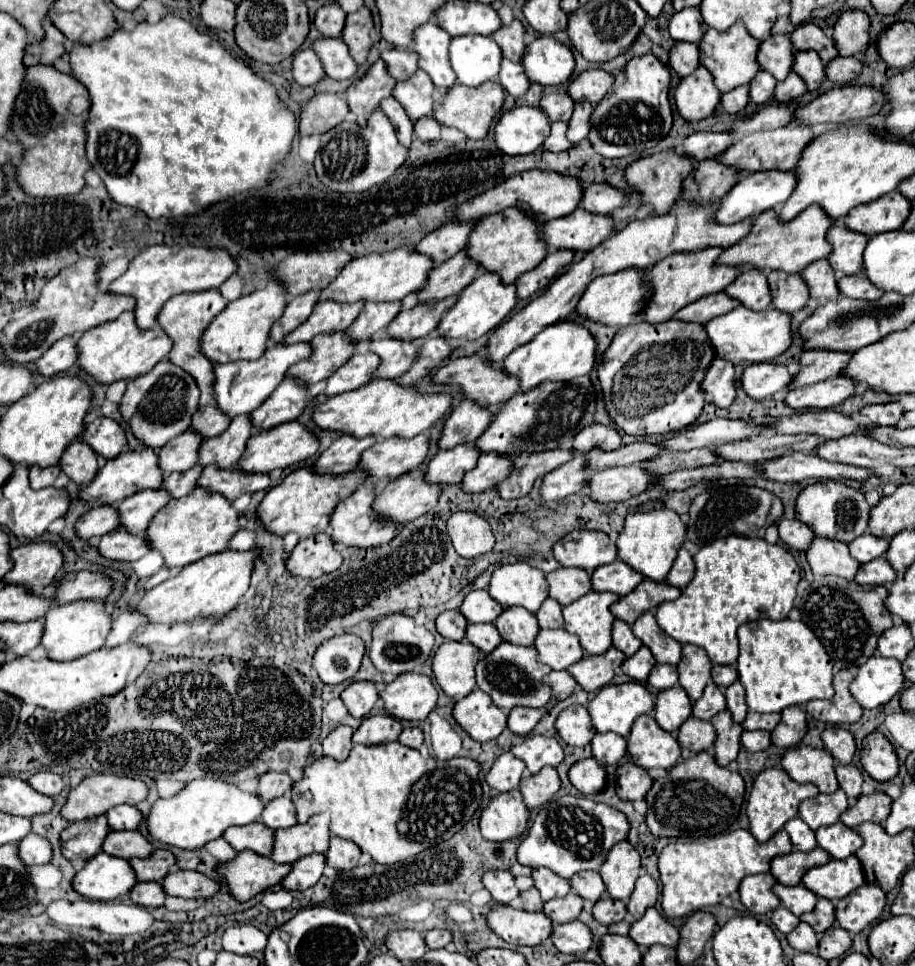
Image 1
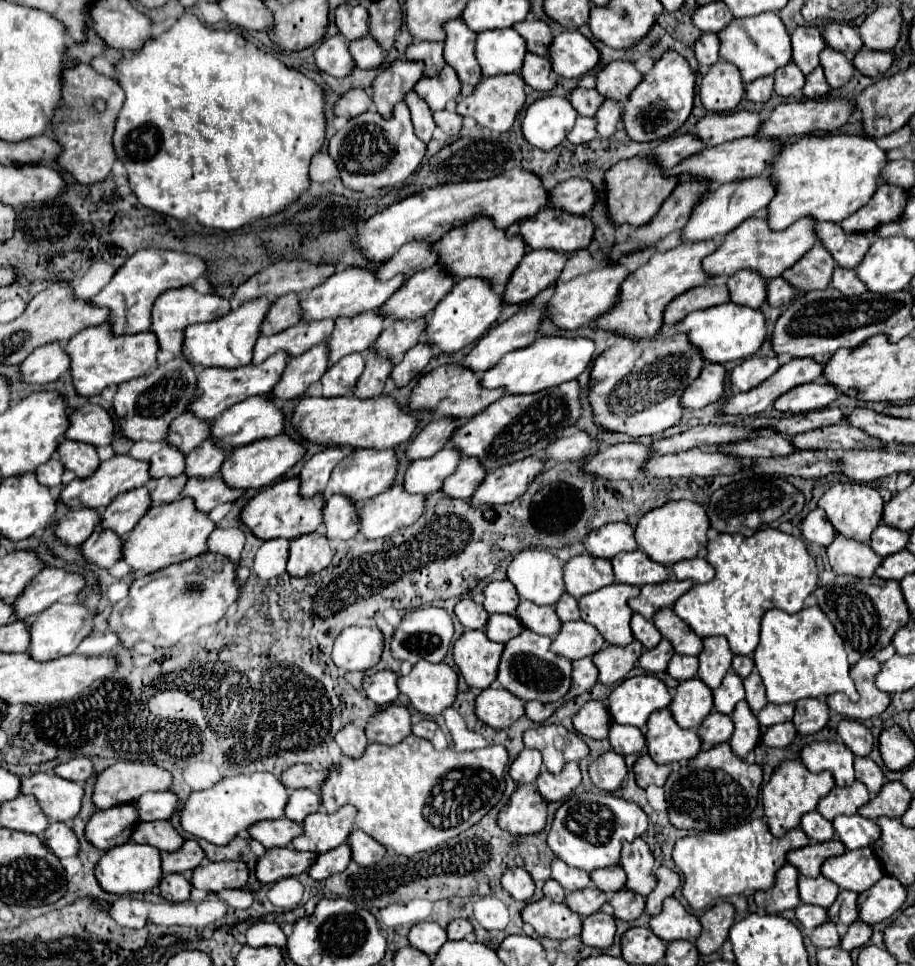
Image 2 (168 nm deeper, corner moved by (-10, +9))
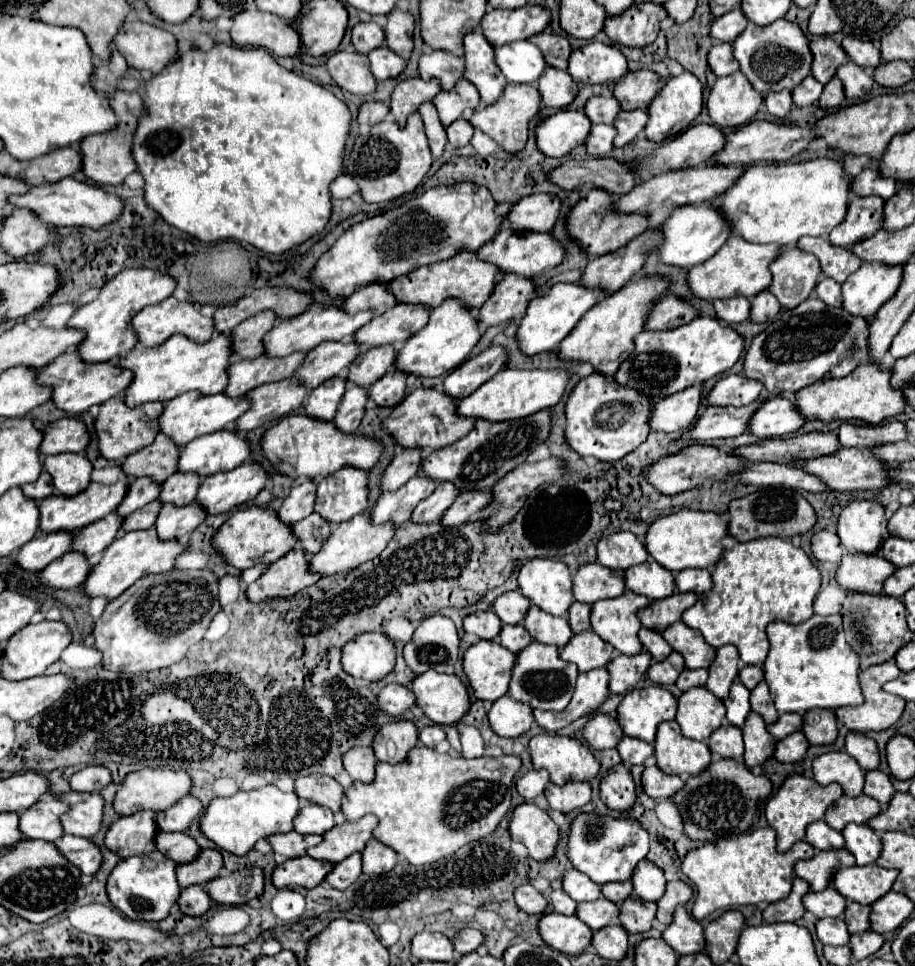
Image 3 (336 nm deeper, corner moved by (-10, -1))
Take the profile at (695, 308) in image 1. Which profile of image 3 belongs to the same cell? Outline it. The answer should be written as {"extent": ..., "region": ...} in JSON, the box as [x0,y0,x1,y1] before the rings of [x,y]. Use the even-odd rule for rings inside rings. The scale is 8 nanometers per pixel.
{"extent":[644,294,698,330],"region":[[[666,294],[662,296],[662,300],[654,302],[654,308],[650,312],[650,316],[646,316],[646,324],[644,330],[672,330],[678,328],[690,320],[694,320],[698,316],[698,312],[684,300]]]}

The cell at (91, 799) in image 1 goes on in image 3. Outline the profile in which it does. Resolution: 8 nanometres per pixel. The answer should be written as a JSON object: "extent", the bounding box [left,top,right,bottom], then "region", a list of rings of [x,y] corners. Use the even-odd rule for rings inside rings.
{"extent":[114,768,192,816],"region":[[[144,768],[140,772],[132,772],[126,780],[118,786],[114,808],[122,816],[136,814],[140,810],[166,810],[174,806],[182,796],[186,796],[192,788],[192,778],[182,770],[168,770],[168,768]]]}

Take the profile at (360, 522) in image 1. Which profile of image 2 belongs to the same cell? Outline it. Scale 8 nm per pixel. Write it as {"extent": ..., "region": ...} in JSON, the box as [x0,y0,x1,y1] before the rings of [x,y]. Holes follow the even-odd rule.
{"extent":[324,494,358,540],"region":[[[336,494],[326,500],[324,526],[330,540],[348,540],[358,534],[358,518],[354,518],[356,502],[344,494]]]}

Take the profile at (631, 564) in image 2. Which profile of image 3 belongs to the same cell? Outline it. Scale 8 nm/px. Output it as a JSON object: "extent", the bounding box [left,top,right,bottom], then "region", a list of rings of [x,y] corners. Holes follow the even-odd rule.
{"extent":[626,558,676,600],"region":[[[648,558],[644,564],[626,570],[626,588],[650,600],[658,600],[672,596],[676,584],[674,584],[674,574],[670,570],[662,568],[656,560]]]}

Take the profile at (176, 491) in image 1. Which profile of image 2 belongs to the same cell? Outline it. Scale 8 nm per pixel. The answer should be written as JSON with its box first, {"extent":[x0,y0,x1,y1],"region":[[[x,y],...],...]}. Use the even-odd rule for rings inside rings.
{"extent":[152,474,186,502],"region":[[[186,474],[174,476],[174,478],[158,478],[152,490],[152,502],[174,502],[182,494],[182,486],[186,484]]]}

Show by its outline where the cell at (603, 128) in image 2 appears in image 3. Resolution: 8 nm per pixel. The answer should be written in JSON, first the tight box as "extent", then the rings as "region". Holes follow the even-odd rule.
{"extent":[614,110,648,148],"region":[[[634,110],[634,112],[620,112],[614,126],[618,130],[618,136],[614,138],[616,148],[622,148],[630,144],[640,130],[644,130],[648,124],[648,110]]]}

